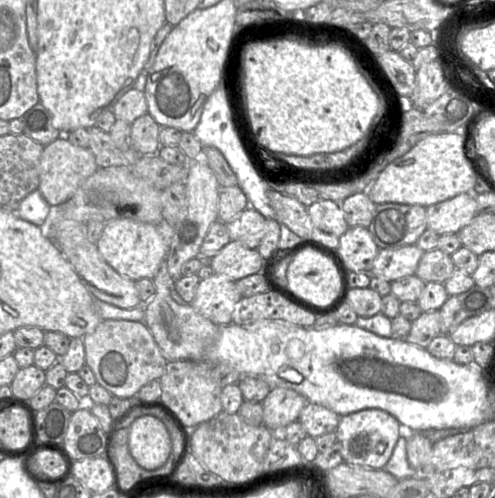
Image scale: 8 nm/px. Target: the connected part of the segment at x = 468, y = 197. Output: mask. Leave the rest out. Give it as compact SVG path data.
M461 193L426 207L427 227L438 235L457 234L476 215L477 203L473 193Z

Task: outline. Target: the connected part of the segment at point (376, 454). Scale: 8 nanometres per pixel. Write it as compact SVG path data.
M365 409L341 416L335 432L337 441L341 444L343 462L365 468L384 469L404 431L406 430L399 421L388 412L380 409Z

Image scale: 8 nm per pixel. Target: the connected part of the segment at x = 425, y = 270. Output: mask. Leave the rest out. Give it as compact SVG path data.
M438 248L424 252L415 275L425 283L444 283L455 270L450 256Z

